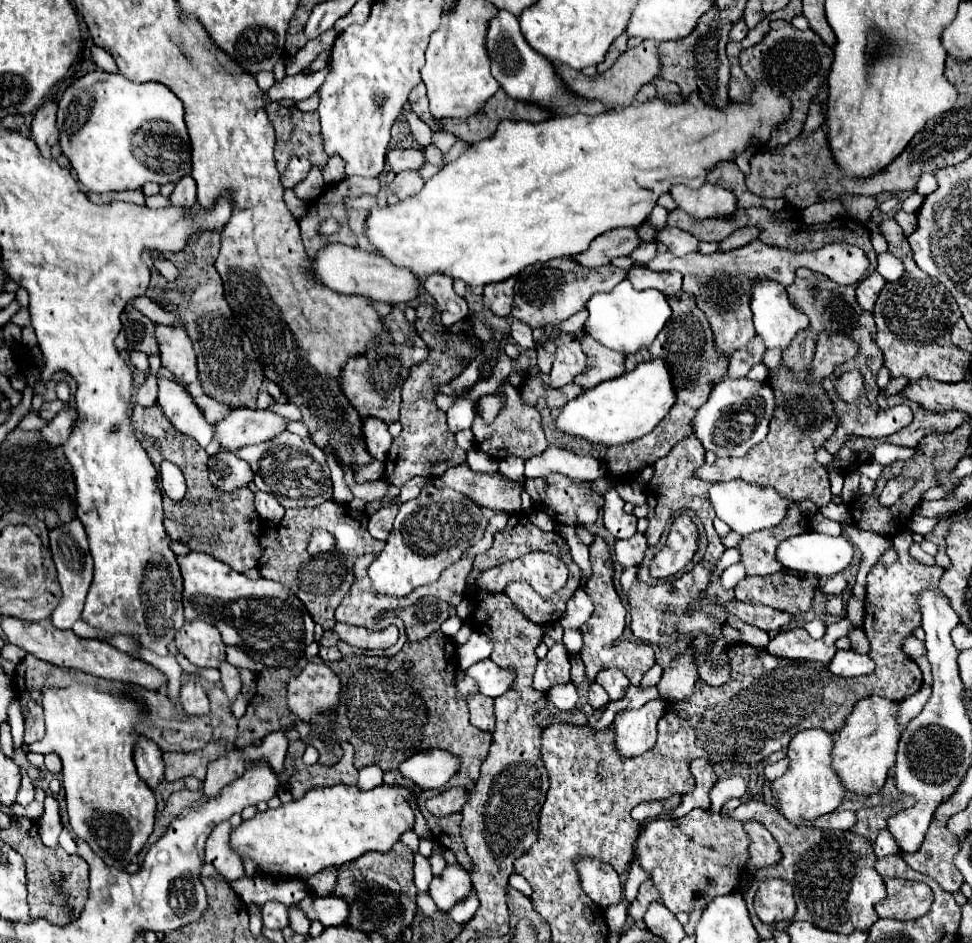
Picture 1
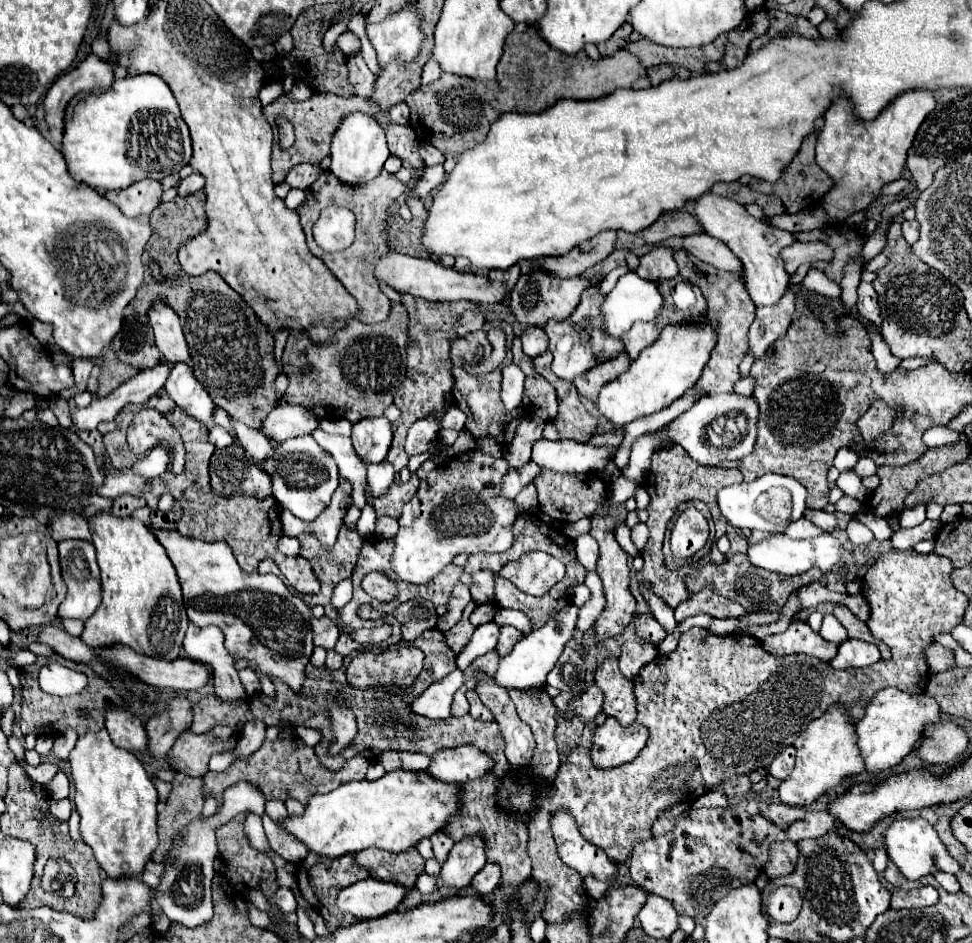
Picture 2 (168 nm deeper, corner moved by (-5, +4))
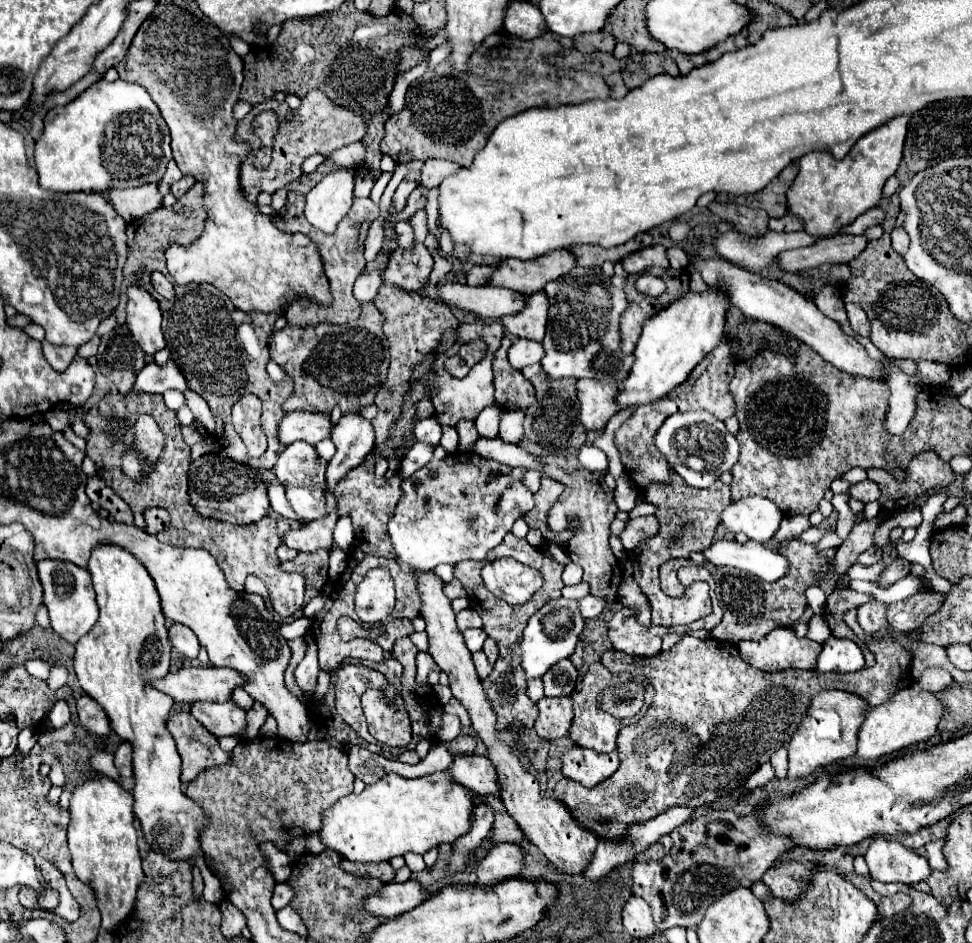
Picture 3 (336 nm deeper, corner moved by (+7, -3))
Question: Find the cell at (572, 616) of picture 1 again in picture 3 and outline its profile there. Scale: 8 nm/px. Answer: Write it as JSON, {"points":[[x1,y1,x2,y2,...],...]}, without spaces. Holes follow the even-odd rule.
{"points":[[580,582,576,586,564,586,562,588,562,596,564,598,570,598,570,600,580,600,588,594,588,584,586,582]]}

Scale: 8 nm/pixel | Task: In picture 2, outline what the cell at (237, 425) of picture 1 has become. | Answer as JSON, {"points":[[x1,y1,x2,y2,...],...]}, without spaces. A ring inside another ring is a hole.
{"points":[[280,403,262,425,264,435,274,437,276,441,286,441,292,437,302,437,318,429,318,417,312,409,304,409,300,405]]}

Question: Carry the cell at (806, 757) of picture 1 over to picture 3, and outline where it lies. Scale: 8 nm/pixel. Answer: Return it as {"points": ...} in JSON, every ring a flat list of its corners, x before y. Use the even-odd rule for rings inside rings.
{"points":[[824,690,810,702,806,718,800,722,788,744,788,776,790,780,812,774,816,768,834,764,856,752,856,734,868,706,864,700,842,690]]}

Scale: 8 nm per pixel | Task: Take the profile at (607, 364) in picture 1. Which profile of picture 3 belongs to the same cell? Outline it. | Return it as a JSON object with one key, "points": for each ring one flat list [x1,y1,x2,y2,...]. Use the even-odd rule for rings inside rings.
{"points":[[578,380,578,402,580,420,588,430,602,430,608,418,616,412,614,396,618,392,618,382,598,382,598,380]]}

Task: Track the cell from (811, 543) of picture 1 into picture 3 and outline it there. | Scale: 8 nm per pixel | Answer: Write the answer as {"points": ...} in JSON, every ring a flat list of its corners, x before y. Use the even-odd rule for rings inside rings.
{"points":[[716,540,708,550,704,550,708,562,716,566,734,566,744,572,758,576,764,582,776,582,788,574,790,562,776,548,768,548,760,542,736,542,736,540]]}

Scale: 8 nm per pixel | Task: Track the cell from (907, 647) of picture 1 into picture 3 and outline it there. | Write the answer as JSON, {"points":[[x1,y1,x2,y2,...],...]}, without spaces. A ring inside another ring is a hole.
{"points":[[926,668,926,670,920,674,920,680,918,680,916,684,918,684,922,690,938,692,938,690,946,688,950,682,952,682,950,672,942,670,942,668]]}

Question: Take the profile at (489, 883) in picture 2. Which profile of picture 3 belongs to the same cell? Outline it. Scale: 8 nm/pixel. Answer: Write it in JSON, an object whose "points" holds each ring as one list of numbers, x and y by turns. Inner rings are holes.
{"points":[[514,844,494,846,476,868,478,884,492,886,502,880,516,878,522,864,524,864,524,858,522,858,520,846,514,846]]}

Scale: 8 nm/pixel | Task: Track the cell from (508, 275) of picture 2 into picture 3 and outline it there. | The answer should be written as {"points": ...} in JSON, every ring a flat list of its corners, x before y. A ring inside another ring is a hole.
{"points":[[474,266,470,272,468,272,468,278,466,282,470,286,482,286,490,280,492,272,496,272,496,266]]}

